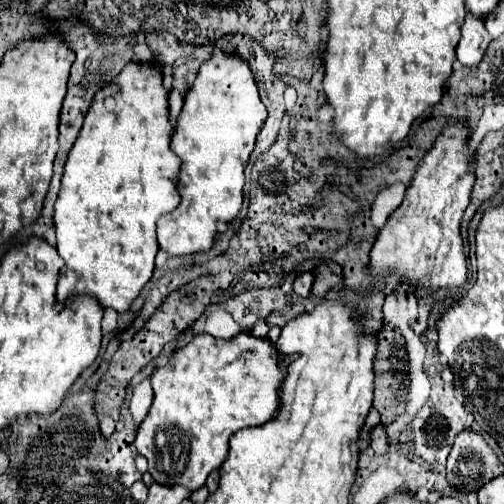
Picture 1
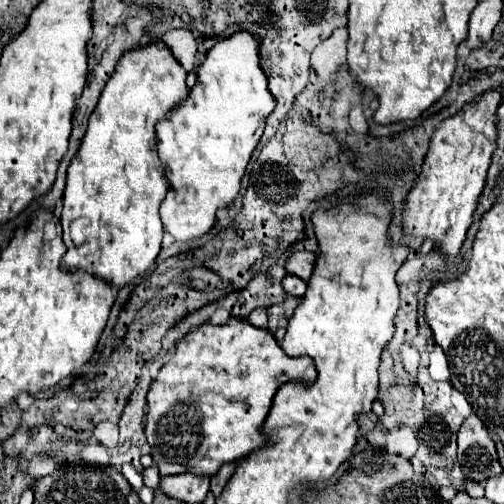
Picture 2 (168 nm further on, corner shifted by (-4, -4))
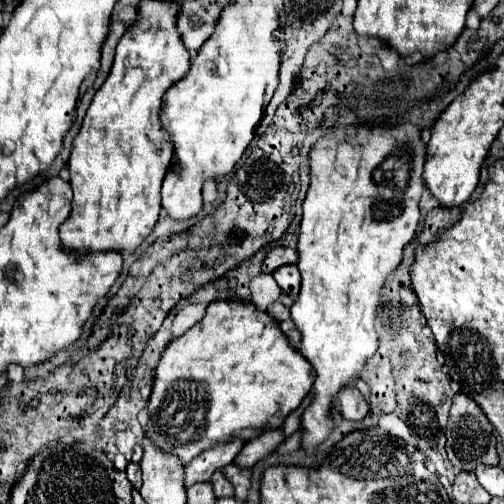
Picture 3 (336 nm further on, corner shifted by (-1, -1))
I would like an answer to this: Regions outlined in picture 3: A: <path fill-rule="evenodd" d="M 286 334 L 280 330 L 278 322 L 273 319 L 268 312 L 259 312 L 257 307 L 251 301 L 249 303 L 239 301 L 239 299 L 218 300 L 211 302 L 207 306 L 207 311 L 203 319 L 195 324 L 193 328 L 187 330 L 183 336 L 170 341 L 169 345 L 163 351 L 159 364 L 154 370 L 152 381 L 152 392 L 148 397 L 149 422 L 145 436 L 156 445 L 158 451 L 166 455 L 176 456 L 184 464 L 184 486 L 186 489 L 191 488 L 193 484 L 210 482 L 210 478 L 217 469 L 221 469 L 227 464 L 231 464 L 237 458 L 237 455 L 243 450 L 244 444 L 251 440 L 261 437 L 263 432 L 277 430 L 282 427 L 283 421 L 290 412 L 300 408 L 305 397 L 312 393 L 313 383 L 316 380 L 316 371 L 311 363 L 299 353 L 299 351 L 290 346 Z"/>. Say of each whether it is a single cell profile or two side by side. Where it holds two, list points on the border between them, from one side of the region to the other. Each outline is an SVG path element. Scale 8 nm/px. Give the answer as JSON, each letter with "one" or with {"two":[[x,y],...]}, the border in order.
{"A":{"two":[[246,442],[237,438],[227,443],[215,445],[202,451],[184,465]]}}

